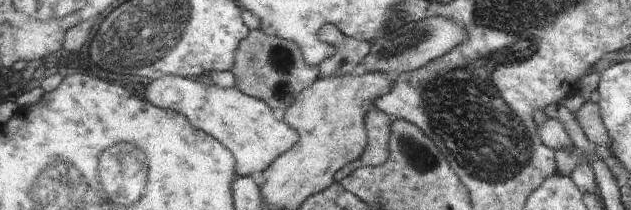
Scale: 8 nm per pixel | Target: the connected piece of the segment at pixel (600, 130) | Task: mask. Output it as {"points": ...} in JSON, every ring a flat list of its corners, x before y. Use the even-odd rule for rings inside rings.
{"points":[[585,102,574,115,579,127,581,127,583,133,592,144,609,146,611,135,609,135,607,127,604,125,604,119,598,103]]}

